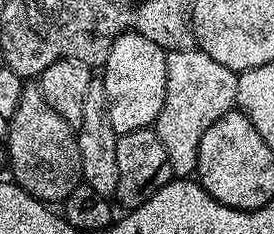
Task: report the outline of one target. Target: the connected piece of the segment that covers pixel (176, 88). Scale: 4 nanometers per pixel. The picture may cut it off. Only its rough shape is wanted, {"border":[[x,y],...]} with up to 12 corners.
{"border":[[196,47],[167,54],[154,130],[187,179],[205,131],[239,100],[236,70]]}

